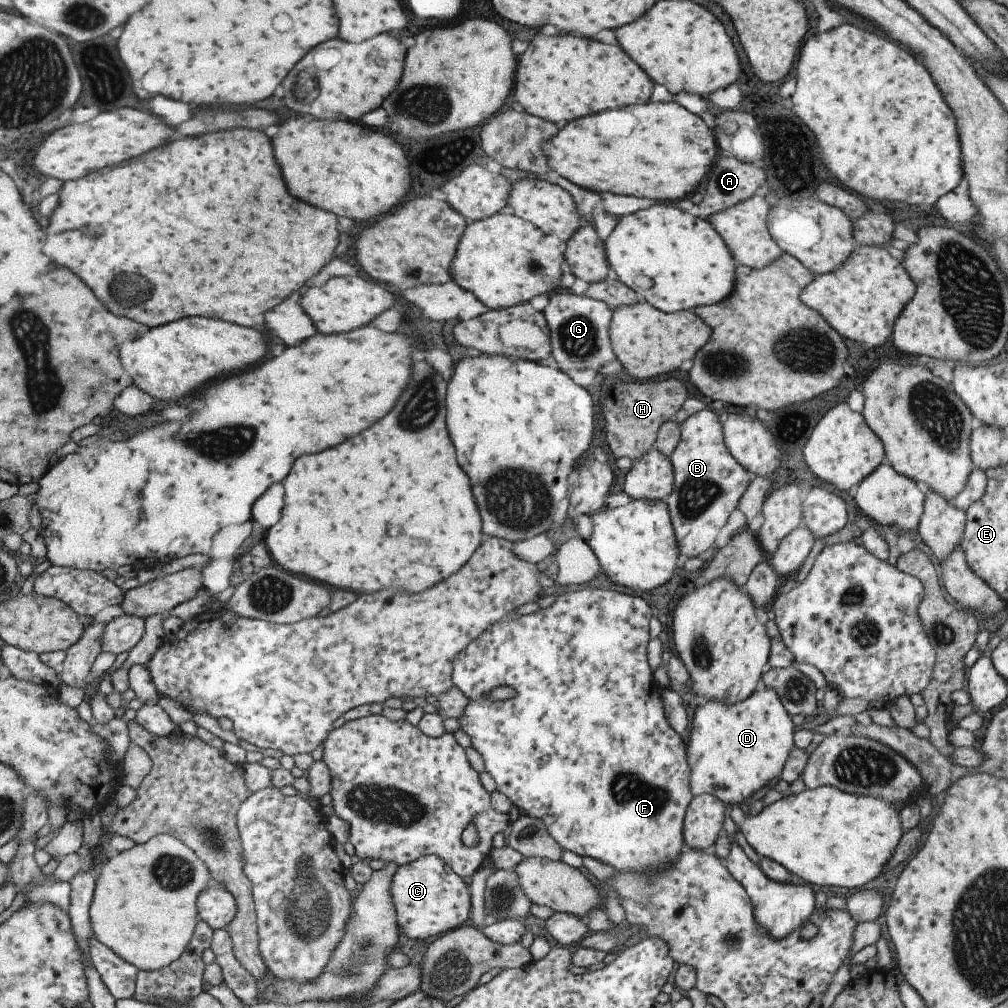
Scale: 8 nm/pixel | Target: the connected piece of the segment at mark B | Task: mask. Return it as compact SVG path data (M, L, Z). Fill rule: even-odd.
M701 408L678 422L679 440L669 456L673 488L663 501L673 525L680 560L683 561L703 554L713 545L717 532L725 526L750 481L747 471L727 452L721 421L714 411Z

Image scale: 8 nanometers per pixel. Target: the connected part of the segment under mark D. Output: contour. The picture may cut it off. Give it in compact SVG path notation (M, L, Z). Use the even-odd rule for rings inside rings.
M773 689L753 691L745 700L734 705L707 701L697 707L691 720L689 738L685 741L686 761L689 767L688 785L692 796L708 794L720 800L724 806L737 805L751 794L761 790L773 778L780 776L788 756L794 751L793 724L790 715L781 706Z

